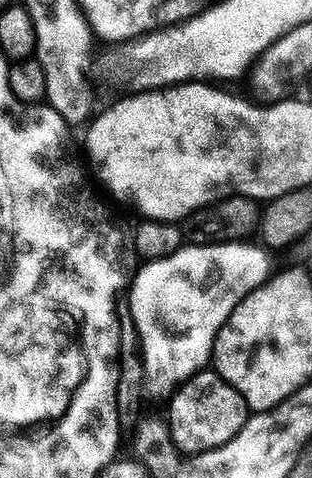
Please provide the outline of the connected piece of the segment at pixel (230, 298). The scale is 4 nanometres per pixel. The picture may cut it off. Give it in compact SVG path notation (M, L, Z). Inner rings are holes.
M217 241L186 244L162 258L149 259L133 275L128 288L129 317L139 334L143 358L145 395L171 397L211 359L218 330L239 301L272 273L271 251L250 241Z

